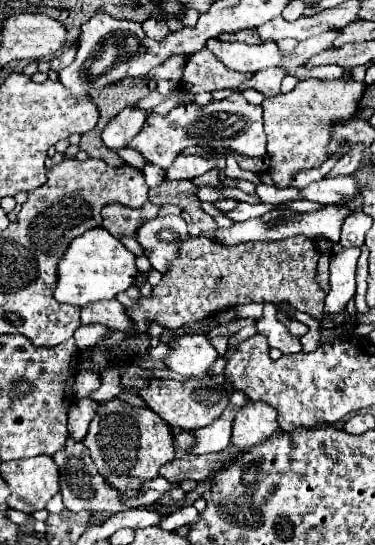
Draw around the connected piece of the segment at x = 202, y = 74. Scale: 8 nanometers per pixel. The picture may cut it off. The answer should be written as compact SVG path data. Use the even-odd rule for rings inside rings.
M208 48L194 52L184 68L182 88L192 94L214 92L222 88L238 88L250 80L252 74L240 74L228 70Z

